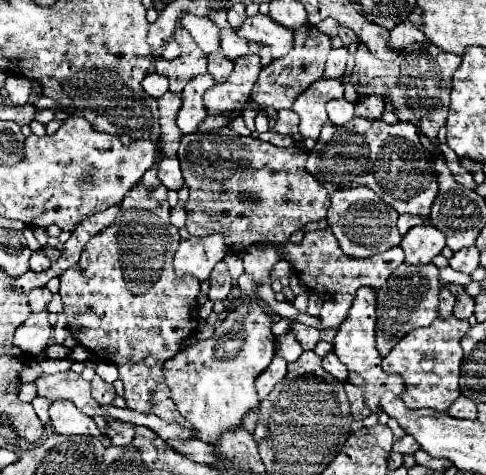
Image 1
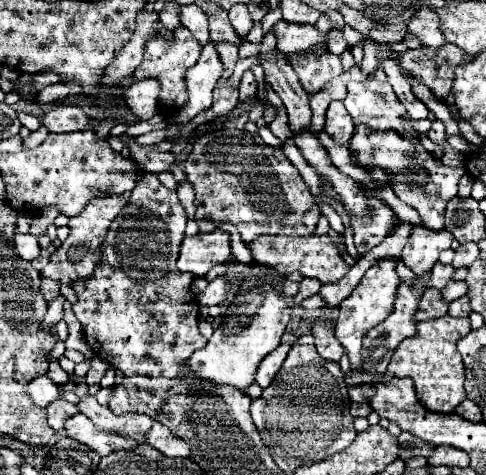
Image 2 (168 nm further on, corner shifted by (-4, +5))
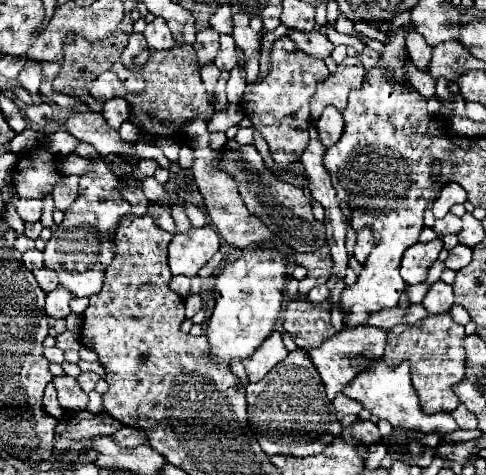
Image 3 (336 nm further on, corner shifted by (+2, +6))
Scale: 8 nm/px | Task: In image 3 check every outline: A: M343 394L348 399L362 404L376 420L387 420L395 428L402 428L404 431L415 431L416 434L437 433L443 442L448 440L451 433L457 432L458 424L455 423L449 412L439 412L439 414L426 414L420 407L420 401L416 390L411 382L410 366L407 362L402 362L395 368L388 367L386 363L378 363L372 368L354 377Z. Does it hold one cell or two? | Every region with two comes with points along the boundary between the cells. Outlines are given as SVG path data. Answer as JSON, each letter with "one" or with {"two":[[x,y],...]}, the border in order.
{"A":"one"}

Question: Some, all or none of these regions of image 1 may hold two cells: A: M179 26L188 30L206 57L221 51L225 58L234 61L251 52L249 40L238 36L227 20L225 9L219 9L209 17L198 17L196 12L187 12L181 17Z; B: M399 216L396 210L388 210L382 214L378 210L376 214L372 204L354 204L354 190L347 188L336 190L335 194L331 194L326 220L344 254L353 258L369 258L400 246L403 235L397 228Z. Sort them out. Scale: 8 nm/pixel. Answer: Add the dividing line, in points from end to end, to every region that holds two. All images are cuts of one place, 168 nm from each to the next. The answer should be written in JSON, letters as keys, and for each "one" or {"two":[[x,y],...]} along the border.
{"A":{"two":[[209,16],[219,29],[219,48],[221,50]]},"B":"one"}

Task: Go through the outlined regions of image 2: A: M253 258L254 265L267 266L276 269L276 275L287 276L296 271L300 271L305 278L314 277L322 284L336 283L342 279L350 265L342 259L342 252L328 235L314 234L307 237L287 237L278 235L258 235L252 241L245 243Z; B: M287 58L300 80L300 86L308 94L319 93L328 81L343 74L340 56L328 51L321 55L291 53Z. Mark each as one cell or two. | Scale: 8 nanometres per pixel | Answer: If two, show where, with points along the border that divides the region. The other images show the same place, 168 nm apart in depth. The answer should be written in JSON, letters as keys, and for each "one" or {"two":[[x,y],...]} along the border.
{"A":"one","B":"one"}

